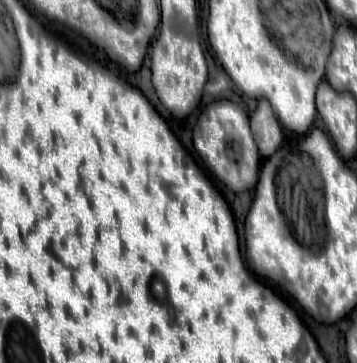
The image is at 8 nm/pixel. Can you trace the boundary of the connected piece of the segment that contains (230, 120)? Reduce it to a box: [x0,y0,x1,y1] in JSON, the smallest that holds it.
[193,100,261,192]

